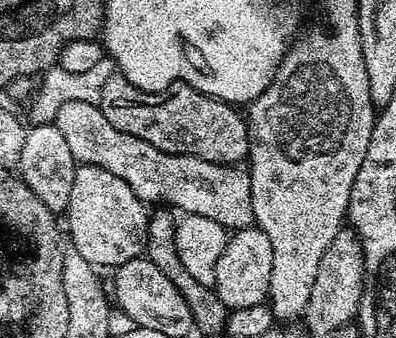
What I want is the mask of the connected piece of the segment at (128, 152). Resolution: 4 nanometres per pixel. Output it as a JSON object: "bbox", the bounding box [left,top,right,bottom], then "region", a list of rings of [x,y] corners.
{"bbox":[53,101,255,231],"region":[[[74,101],[64,104],[54,117],[53,124],[57,125],[60,135],[64,135],[64,143],[68,143],[68,151],[72,151],[78,165],[96,165],[112,171],[112,175],[120,175],[120,179],[124,179],[124,183],[128,183],[128,187],[132,187],[132,191],[136,191],[136,195],[144,203],[158,201],[154,203],[161,203],[175,210],[183,209],[181,212],[186,215],[195,213],[216,219],[216,223],[223,225],[227,231],[248,229],[255,224],[250,174],[245,168],[219,165],[216,161],[205,161],[183,153],[160,151],[160,147],[152,147],[152,143],[144,143],[144,139],[136,139],[136,135],[128,135],[112,127],[101,108],[92,102]]]}

